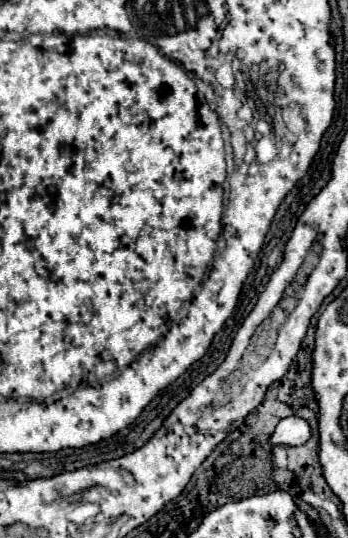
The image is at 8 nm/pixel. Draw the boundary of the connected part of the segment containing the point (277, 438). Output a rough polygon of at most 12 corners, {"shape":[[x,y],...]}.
{"shape":[[285,417],[269,437],[271,445],[303,445],[311,435],[299,417]]}

